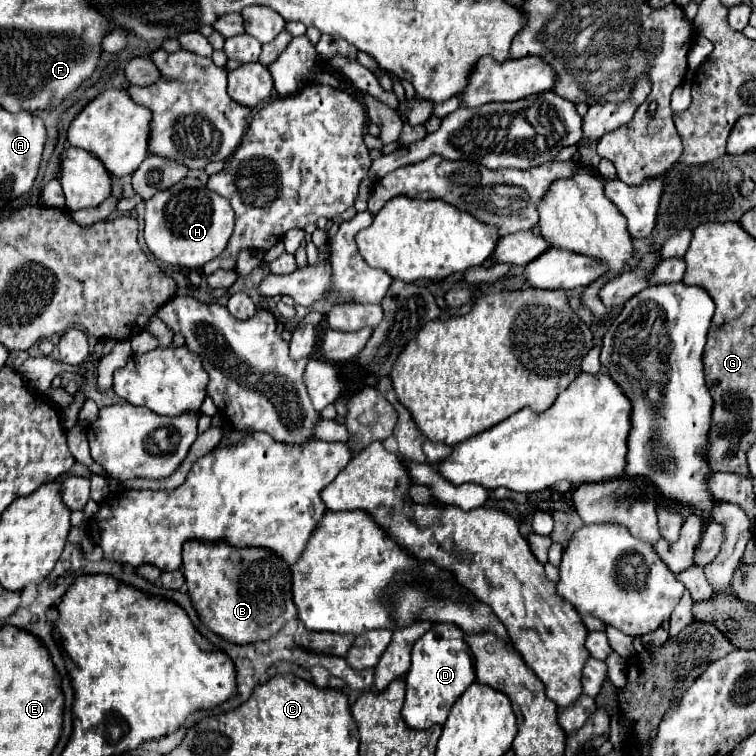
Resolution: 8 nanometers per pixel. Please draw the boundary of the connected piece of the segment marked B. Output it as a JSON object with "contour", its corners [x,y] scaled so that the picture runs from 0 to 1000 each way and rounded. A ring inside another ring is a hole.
{"contour":[[[249,716],[243,721],[241,758],[254,803],[267,824],[304,851],[328,853],[352,848],[394,811],[384,782],[384,750],[352,726],[315,726],[296,718],[270,721],[265,716]]]}

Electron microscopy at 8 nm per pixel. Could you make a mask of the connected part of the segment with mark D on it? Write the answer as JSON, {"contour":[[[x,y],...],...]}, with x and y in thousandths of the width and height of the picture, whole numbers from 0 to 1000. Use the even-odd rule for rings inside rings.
{"contour":[[[574,824],[571,832],[548,851],[545,882],[537,893],[537,927],[532,935],[537,959],[553,967],[569,964],[571,959],[587,959],[595,935],[630,901],[627,872],[622,864],[611,832],[595,824]]]}

